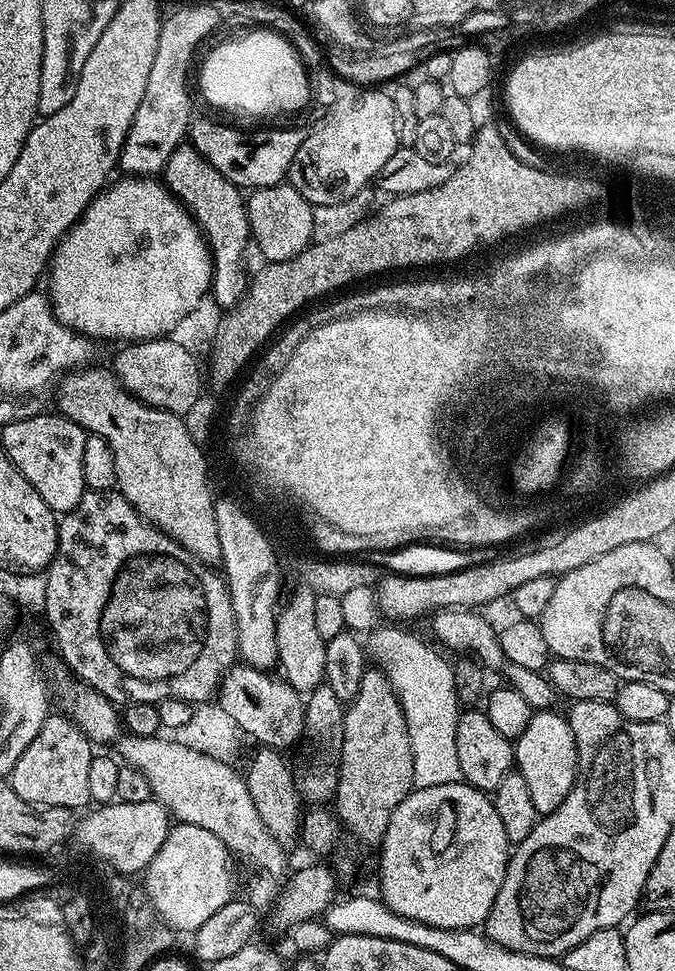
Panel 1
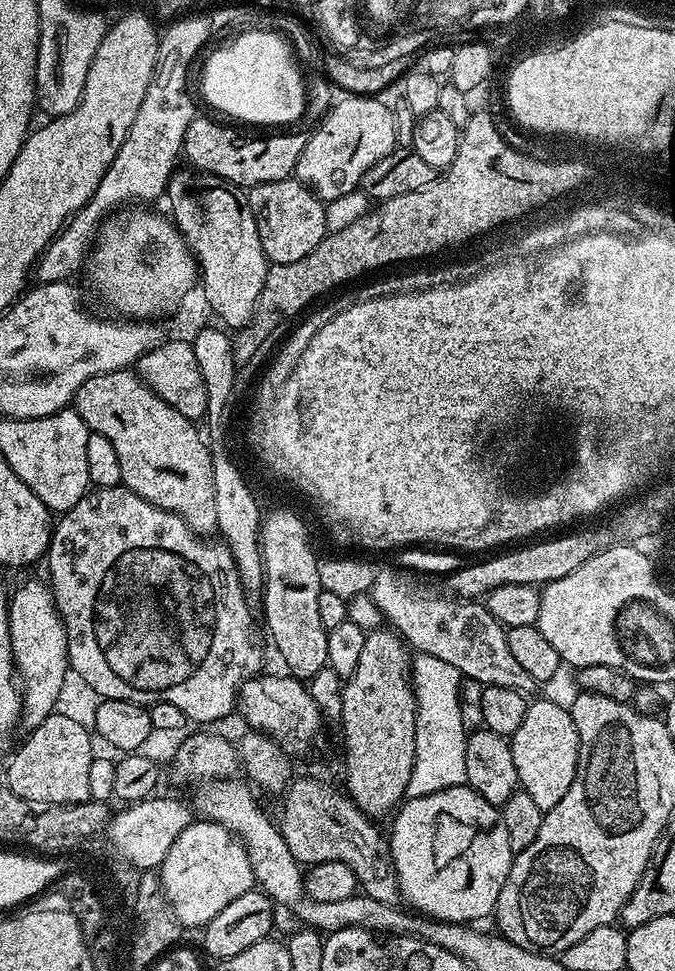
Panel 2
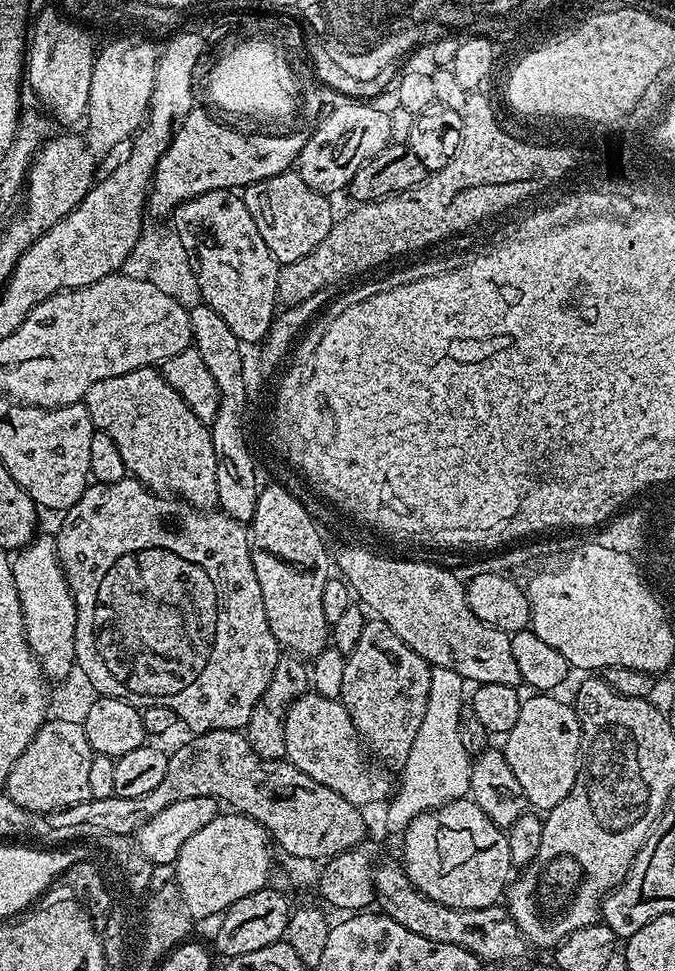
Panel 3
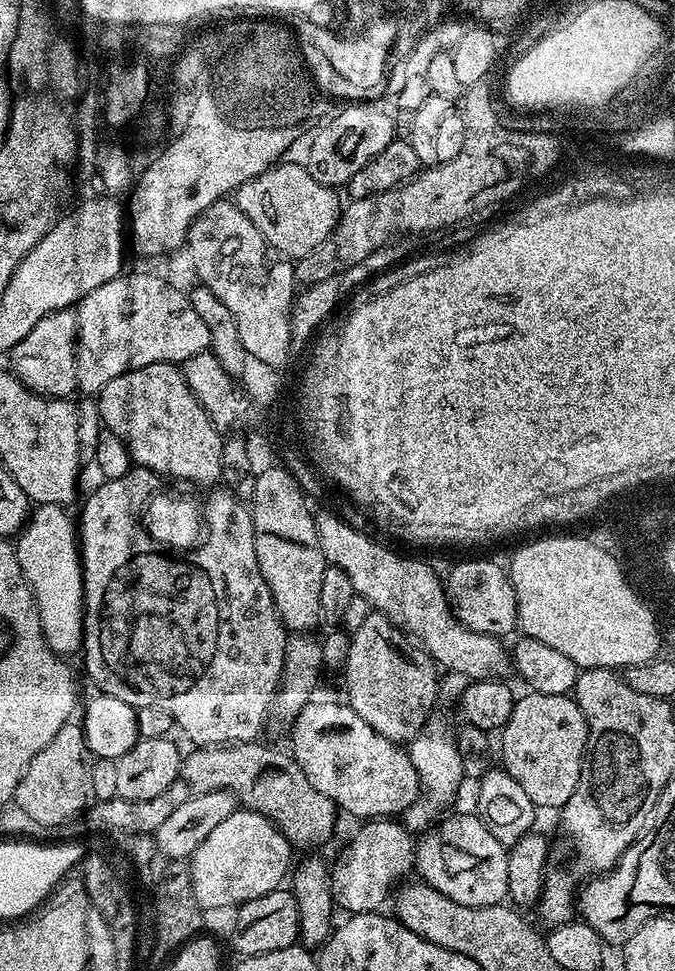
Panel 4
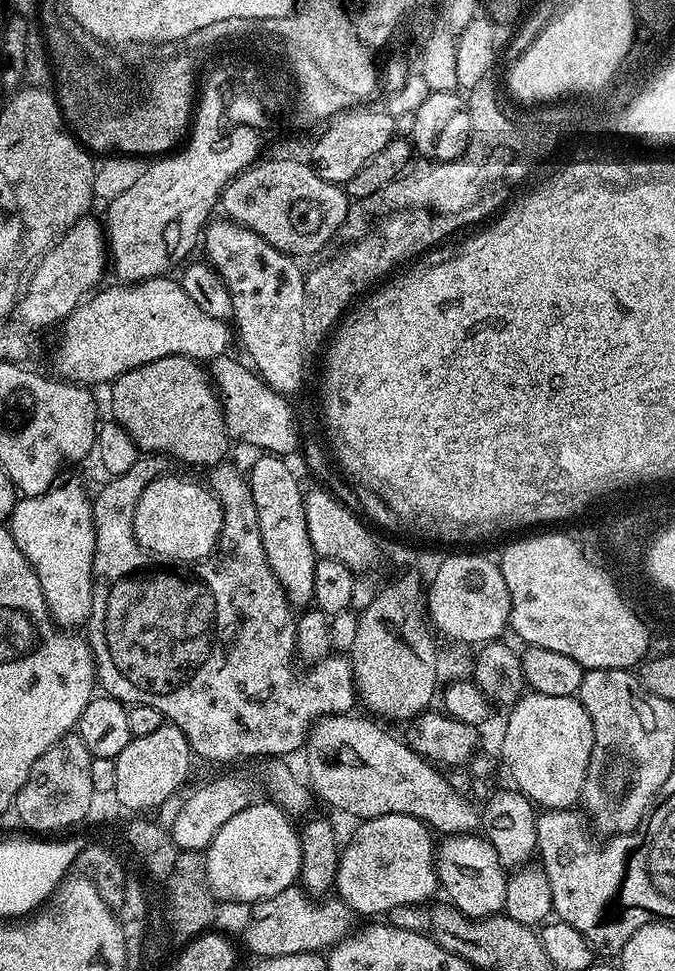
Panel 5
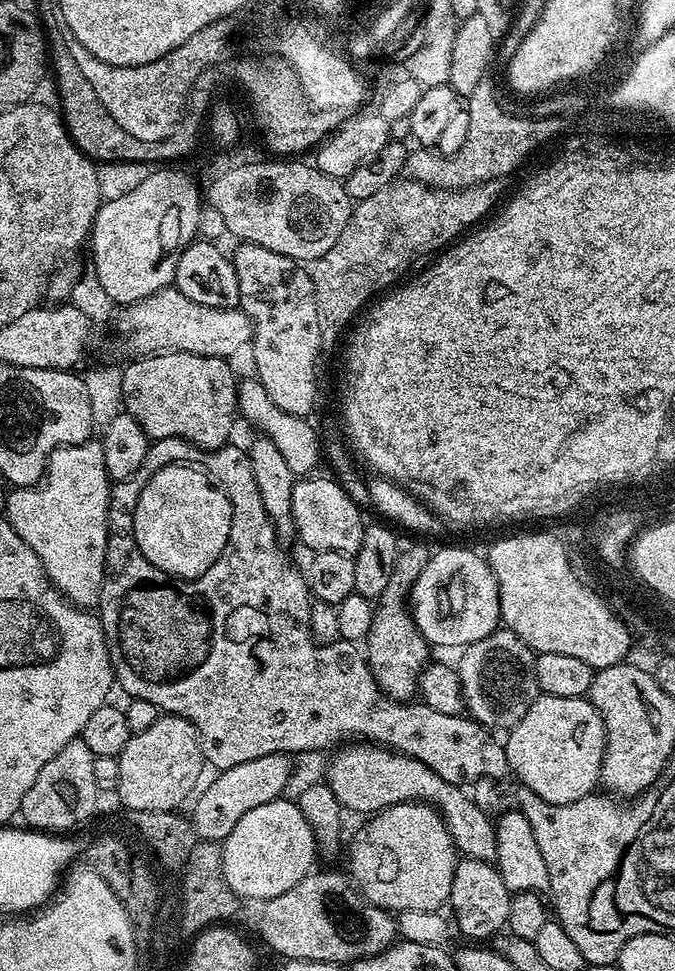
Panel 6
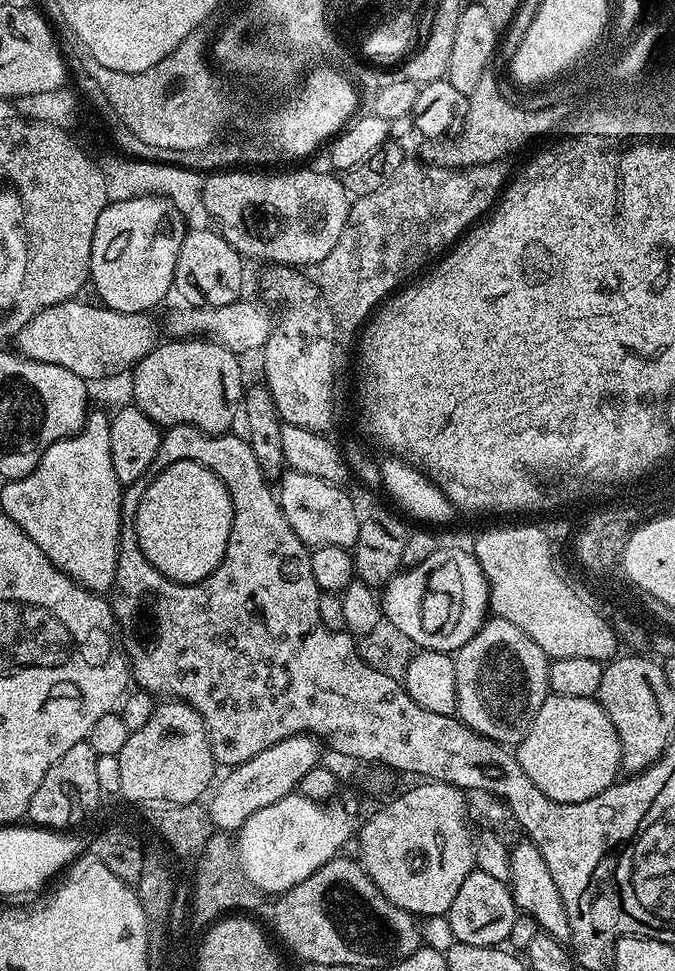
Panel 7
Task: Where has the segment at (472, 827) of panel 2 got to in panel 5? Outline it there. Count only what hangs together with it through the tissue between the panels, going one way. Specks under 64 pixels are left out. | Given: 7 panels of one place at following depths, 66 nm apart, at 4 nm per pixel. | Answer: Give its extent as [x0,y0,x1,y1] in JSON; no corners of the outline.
[436,834,508,920]

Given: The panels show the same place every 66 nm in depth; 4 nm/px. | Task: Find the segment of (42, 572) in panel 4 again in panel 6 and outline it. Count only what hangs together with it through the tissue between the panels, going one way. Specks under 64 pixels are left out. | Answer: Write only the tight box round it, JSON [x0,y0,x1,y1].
[2,438,112,610]

